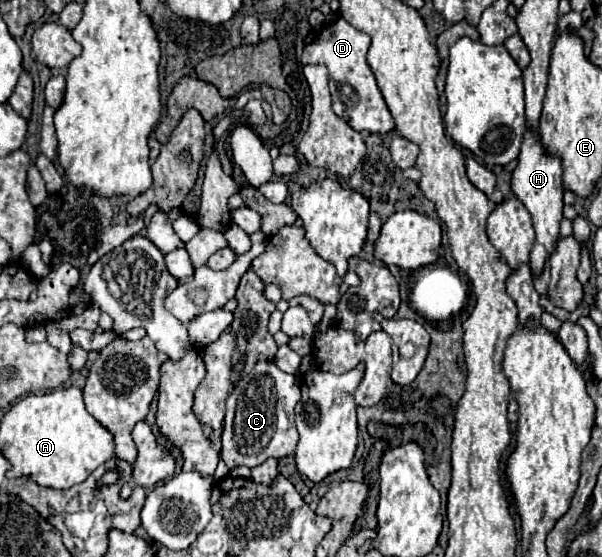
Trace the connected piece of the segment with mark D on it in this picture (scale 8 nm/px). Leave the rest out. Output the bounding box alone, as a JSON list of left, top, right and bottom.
[303,16,395,134]

